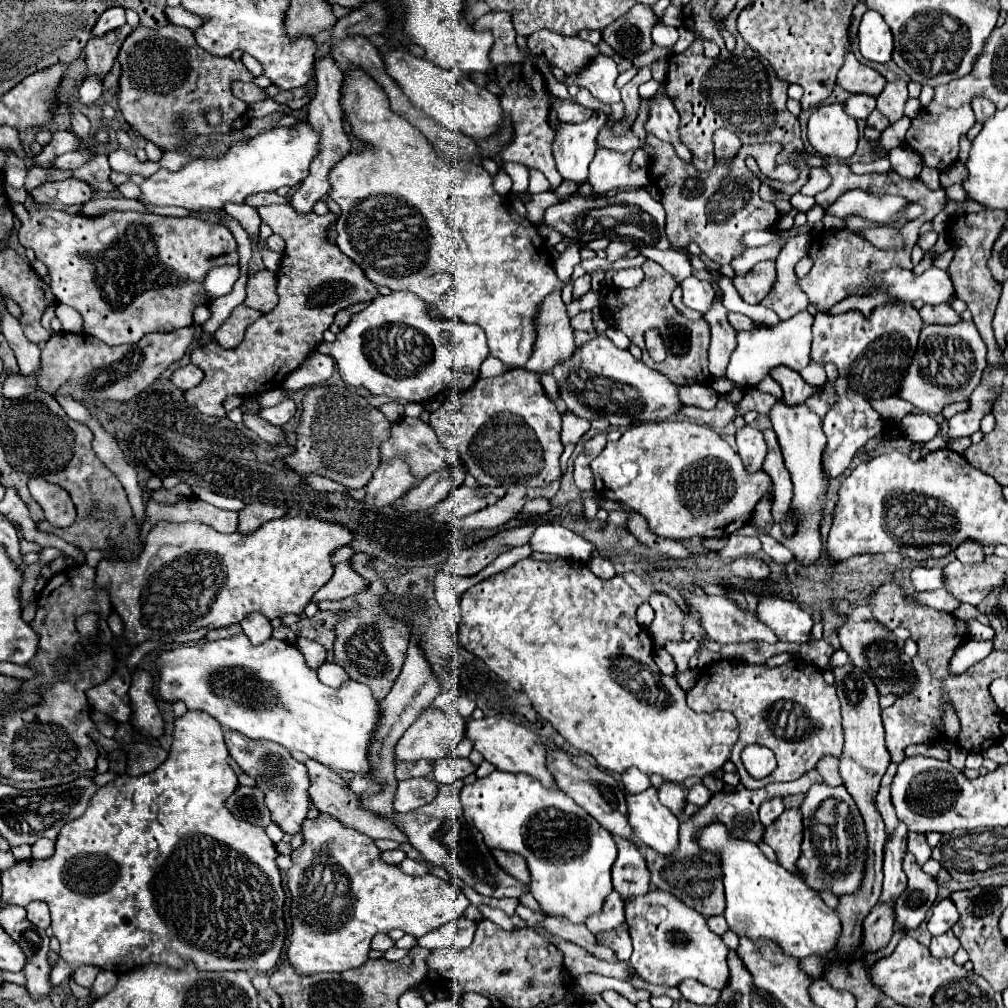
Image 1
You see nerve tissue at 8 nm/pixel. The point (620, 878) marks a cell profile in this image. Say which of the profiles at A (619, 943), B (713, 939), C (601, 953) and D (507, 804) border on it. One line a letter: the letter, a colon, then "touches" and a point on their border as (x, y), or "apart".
A: apart
B: touches (637, 895)
C: apart
D: touches (614, 861)

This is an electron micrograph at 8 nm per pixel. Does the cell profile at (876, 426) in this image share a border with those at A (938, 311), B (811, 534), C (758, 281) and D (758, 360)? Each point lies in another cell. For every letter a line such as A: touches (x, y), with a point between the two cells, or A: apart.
A: touches (920, 316)
B: touches (825, 449)
C: apart
D: touches (812, 338)

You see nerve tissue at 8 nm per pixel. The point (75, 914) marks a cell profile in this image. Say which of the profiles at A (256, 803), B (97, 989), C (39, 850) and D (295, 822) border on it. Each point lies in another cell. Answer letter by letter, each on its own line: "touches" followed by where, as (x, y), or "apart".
A: touches (238, 817)
B: touches (110, 971)
C: touches (49, 856)
D: touches (225, 742)

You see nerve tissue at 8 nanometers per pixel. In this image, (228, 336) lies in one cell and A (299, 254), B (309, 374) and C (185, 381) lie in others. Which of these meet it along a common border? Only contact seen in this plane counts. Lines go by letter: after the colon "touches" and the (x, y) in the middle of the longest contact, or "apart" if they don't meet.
A: touches (242, 339)
B: apart
C: apart

